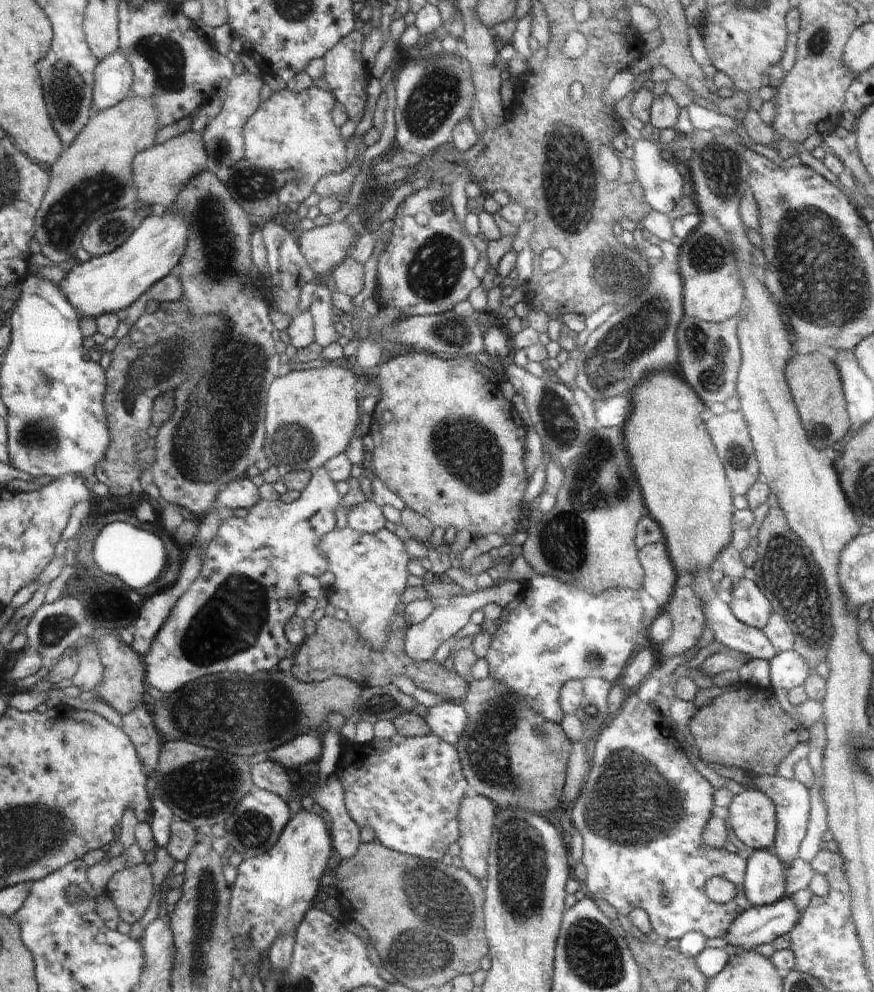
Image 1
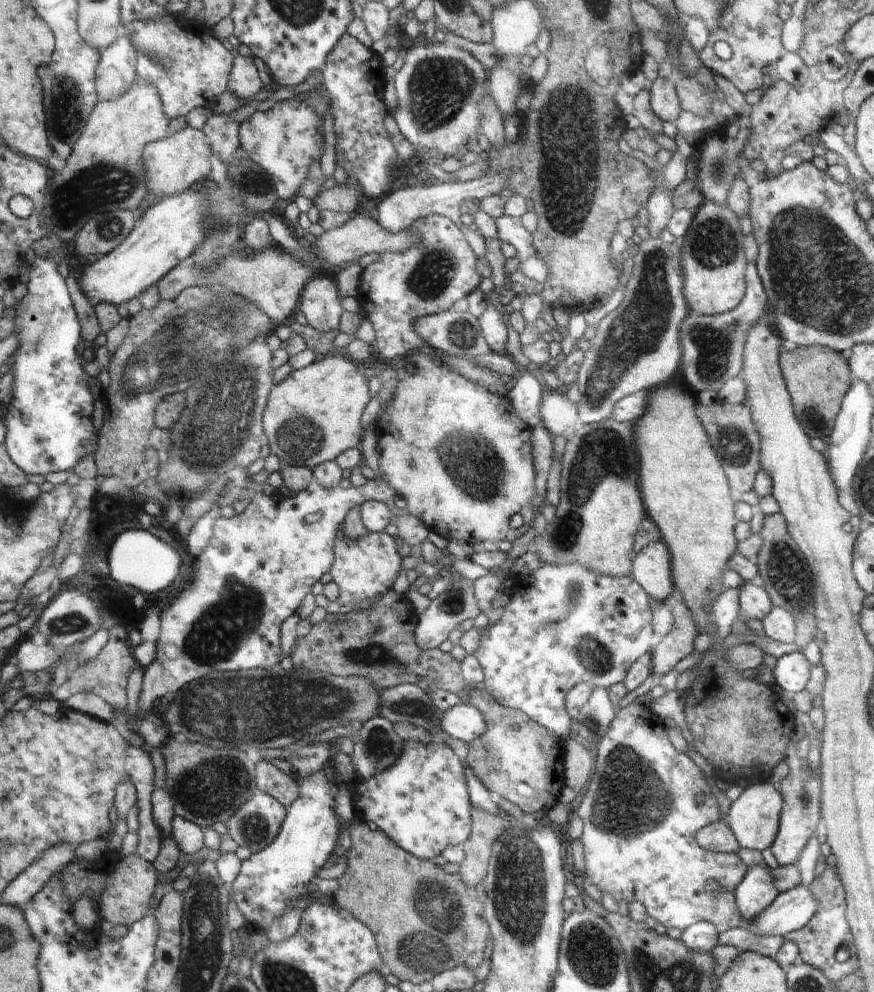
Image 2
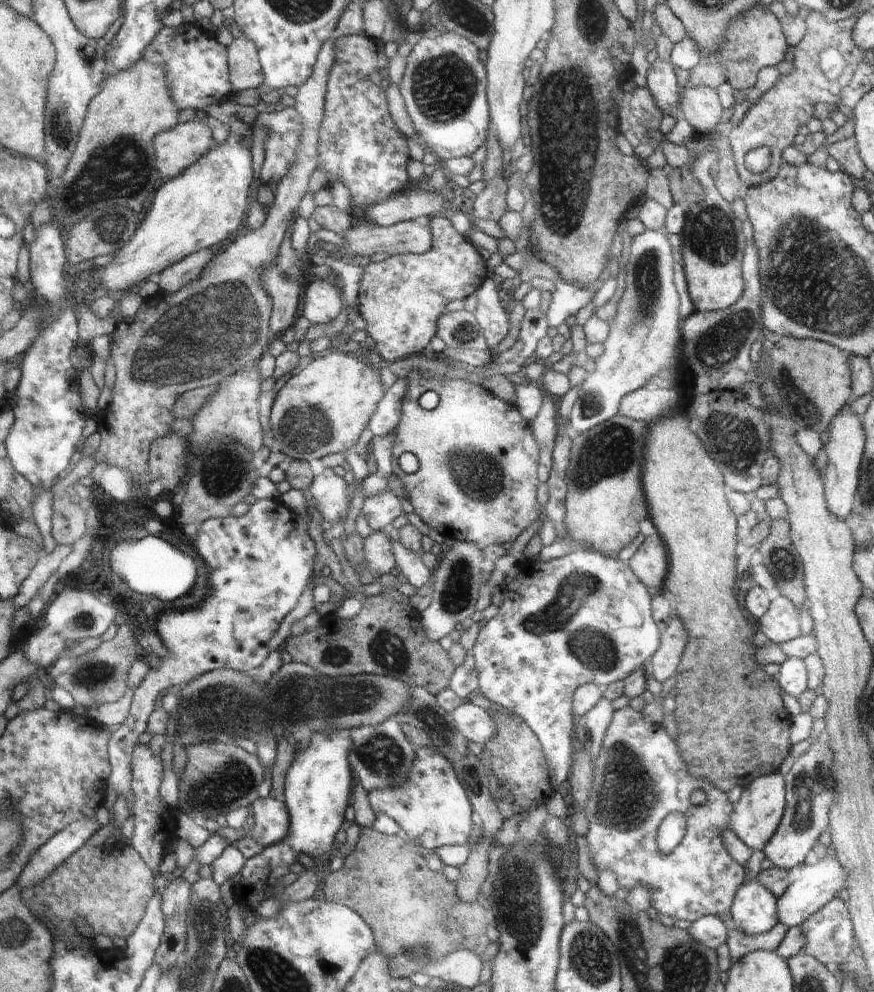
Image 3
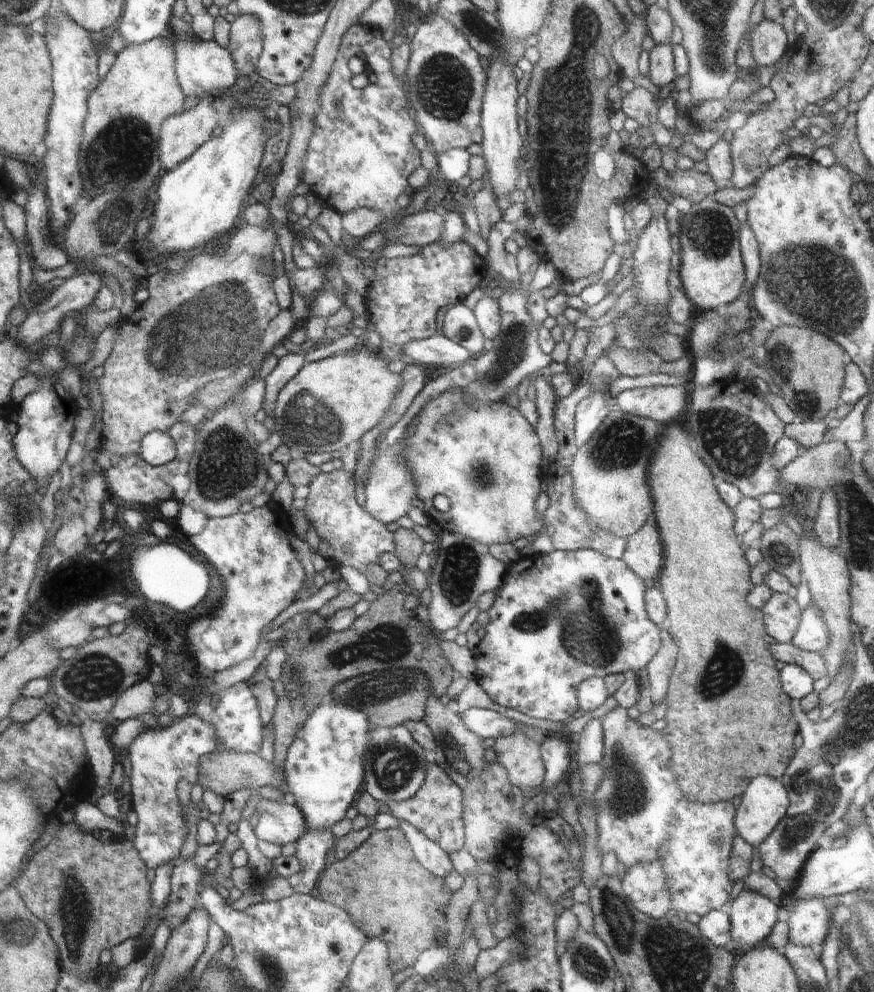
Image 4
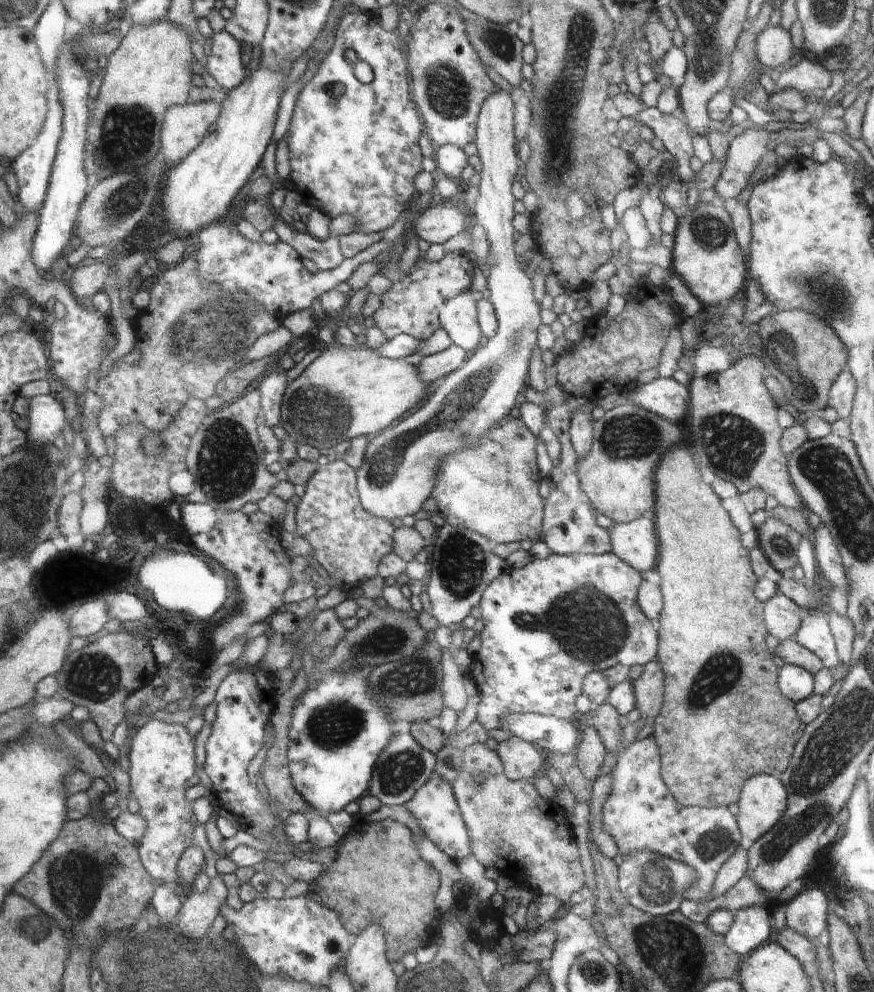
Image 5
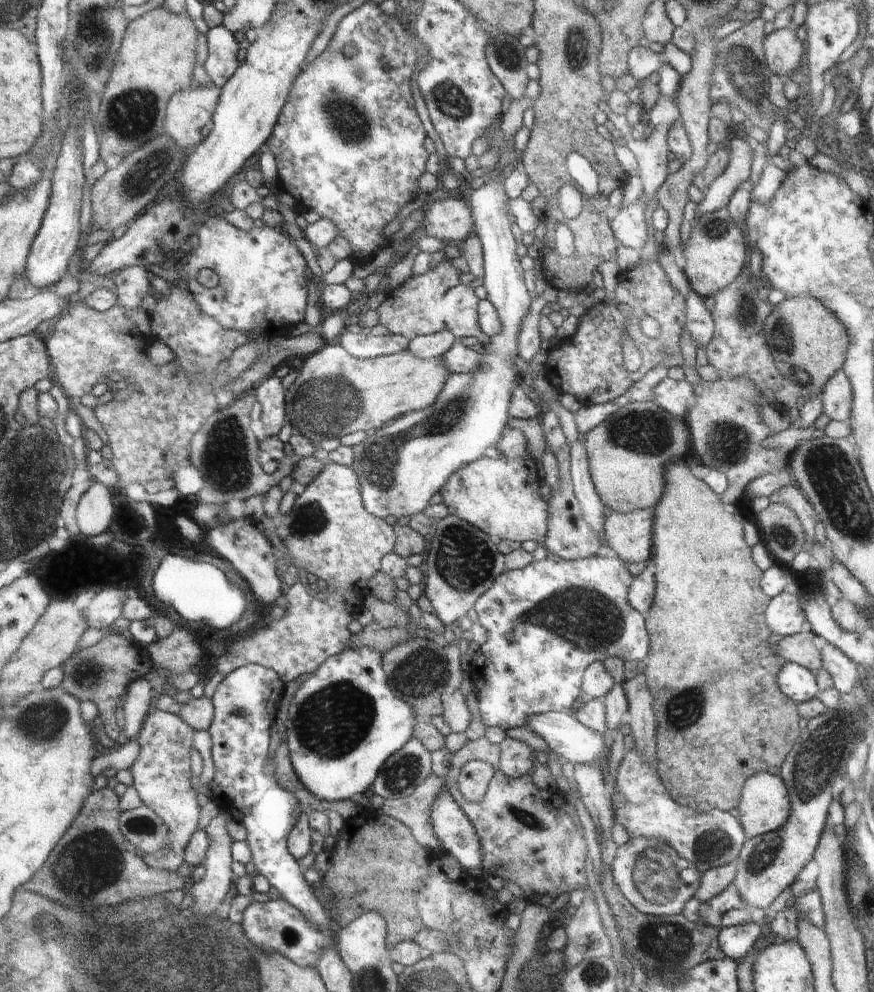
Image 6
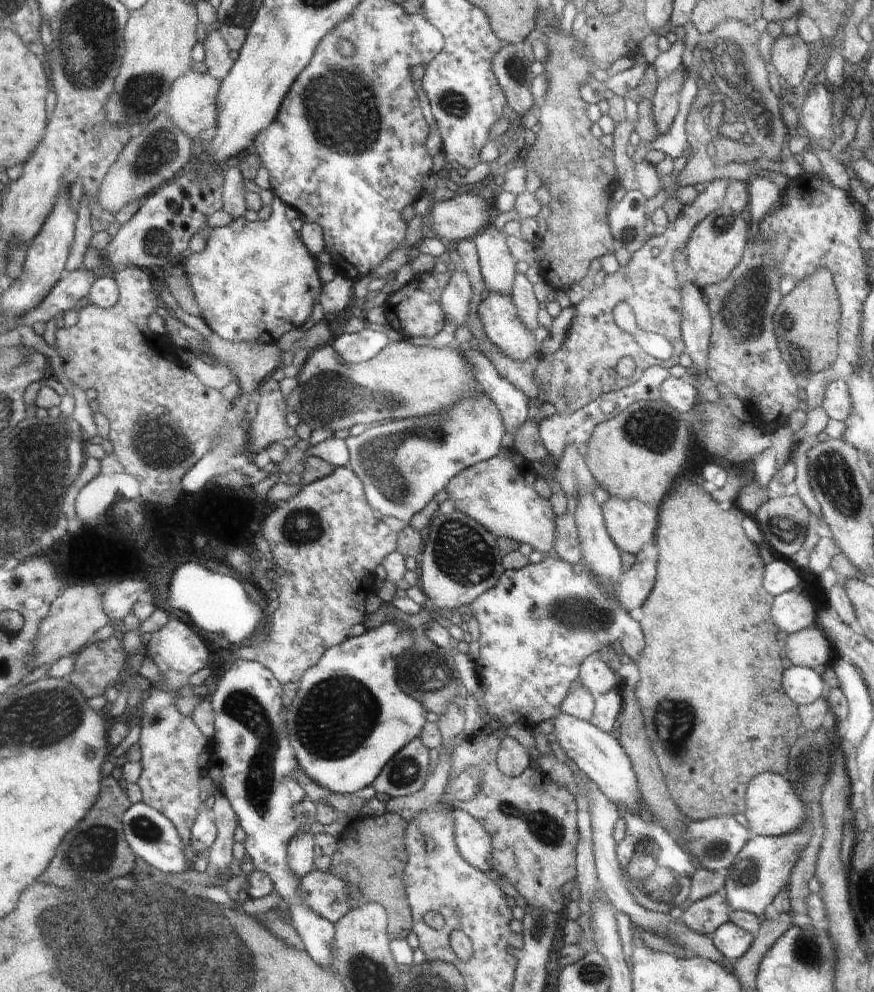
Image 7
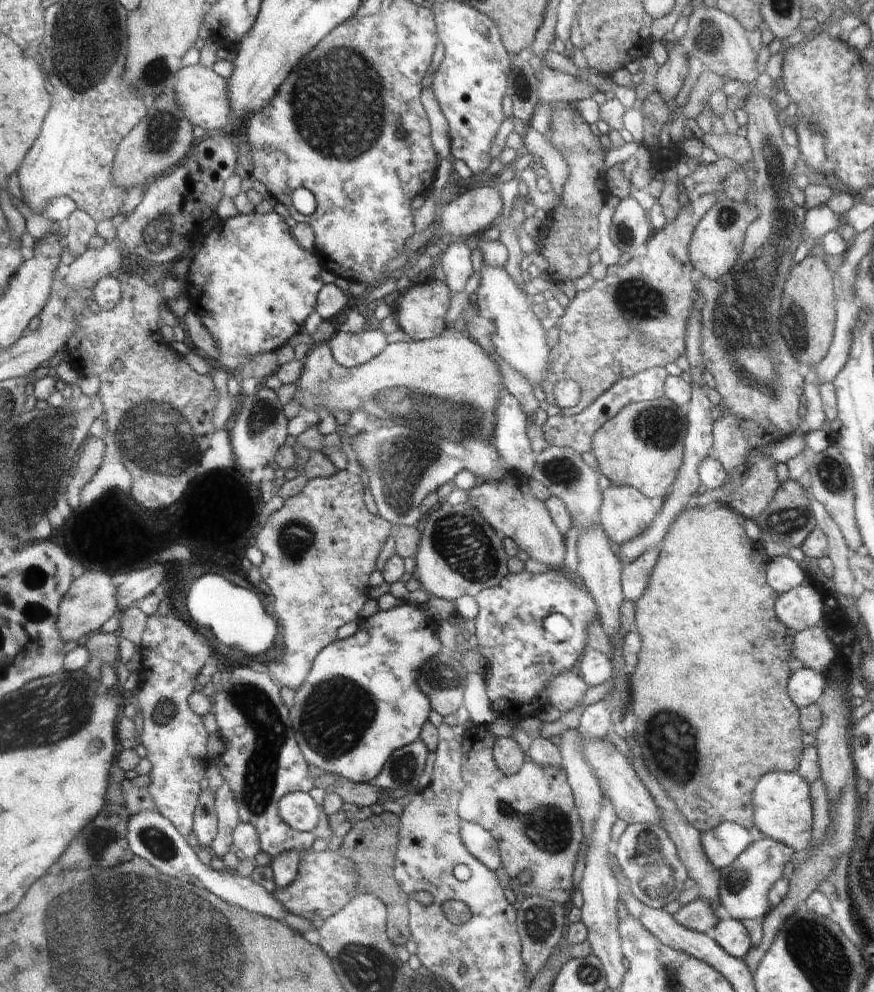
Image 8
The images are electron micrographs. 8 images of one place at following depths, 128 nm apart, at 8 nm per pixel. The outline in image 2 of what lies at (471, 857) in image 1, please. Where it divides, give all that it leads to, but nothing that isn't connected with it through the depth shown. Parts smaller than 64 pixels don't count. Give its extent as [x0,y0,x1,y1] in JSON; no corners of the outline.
[457,806,513,888]

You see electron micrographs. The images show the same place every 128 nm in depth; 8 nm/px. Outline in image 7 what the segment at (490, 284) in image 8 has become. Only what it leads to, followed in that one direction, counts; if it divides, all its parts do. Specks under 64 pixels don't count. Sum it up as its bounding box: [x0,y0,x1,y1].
[478,291,534,361]

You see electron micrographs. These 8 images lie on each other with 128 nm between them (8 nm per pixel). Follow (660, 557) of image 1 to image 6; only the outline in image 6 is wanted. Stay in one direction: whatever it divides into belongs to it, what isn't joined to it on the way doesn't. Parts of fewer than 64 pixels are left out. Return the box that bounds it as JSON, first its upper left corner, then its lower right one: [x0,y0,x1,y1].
[605,511,652,562]

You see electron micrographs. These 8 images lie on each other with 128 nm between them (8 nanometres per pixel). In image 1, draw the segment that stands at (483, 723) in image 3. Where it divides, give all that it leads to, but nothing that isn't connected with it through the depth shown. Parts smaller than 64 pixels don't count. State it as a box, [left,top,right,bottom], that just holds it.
[425,701,468,745]

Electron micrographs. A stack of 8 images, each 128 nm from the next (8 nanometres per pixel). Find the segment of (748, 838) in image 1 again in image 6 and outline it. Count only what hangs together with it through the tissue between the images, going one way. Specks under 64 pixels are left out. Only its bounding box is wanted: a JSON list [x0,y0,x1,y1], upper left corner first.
[738,772,793,838]

